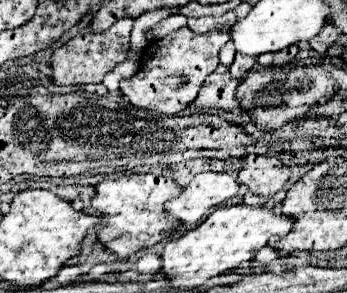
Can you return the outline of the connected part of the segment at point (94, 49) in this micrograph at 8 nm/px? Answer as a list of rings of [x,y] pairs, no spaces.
[[[123,18],[115,26],[111,26],[107,32],[93,32],[91,28],[83,28],[75,38],[65,42],[61,48],[57,48],[51,56],[51,68],[53,68],[53,82],[55,84],[97,84],[103,80],[107,72],[111,72],[117,64],[125,62],[129,58],[129,34],[131,34],[133,20]]]

